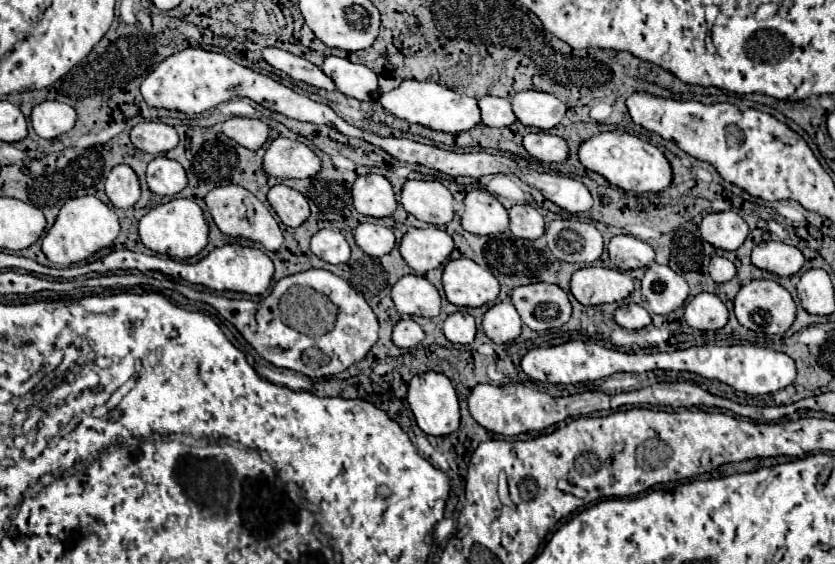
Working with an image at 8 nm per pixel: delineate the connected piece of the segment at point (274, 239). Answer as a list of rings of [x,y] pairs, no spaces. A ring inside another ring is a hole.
[[[218,186],[216,190],[208,192],[206,204],[208,204],[208,210],[210,210],[216,226],[220,228],[220,232],[224,232],[228,236],[242,236],[242,238],[260,242],[266,250],[280,250],[284,236],[282,236],[278,222],[274,220],[270,210],[254,194],[250,194],[246,188],[242,188],[242,186]]]

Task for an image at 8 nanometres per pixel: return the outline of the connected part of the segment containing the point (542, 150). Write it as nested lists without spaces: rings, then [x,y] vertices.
[[[532,132],[522,138],[522,146],[530,156],[540,162],[564,162],[568,156],[568,144],[560,136]]]

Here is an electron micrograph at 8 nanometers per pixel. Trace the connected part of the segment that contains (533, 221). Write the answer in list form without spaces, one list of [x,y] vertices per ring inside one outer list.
[[[528,204],[524,206],[512,206],[510,208],[510,232],[516,238],[524,240],[536,240],[544,234],[544,218],[540,212]]]

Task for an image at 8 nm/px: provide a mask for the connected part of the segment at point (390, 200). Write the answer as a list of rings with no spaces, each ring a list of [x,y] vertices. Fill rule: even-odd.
[[[380,174],[360,176],[352,186],[352,198],[354,198],[354,208],[364,216],[384,218],[392,216],[396,210],[392,184]]]

